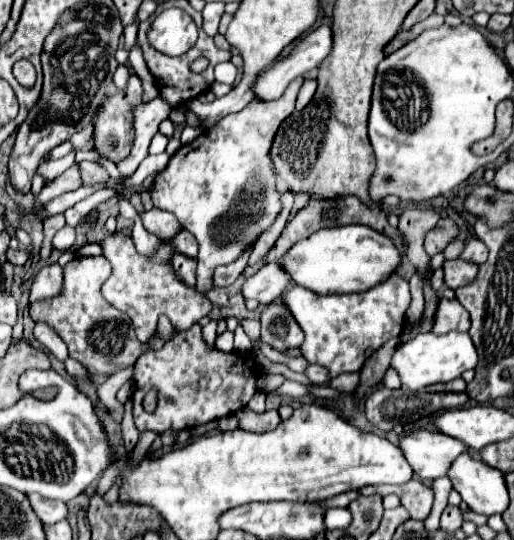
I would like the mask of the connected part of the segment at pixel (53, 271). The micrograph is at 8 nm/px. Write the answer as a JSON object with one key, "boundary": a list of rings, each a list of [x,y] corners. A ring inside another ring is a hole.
{"boundary":[[[59,264],[41,268],[33,280],[29,302],[45,300],[47,296],[57,296],[57,292],[61,290],[61,276],[63,276],[63,268]]]}

